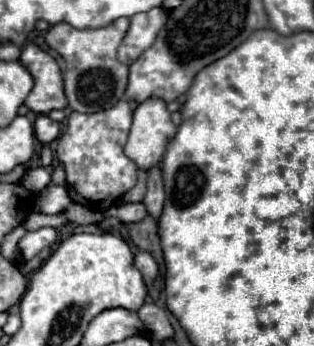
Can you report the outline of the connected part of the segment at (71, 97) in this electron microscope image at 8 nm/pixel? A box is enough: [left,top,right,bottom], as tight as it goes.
[46,17,128,113]

